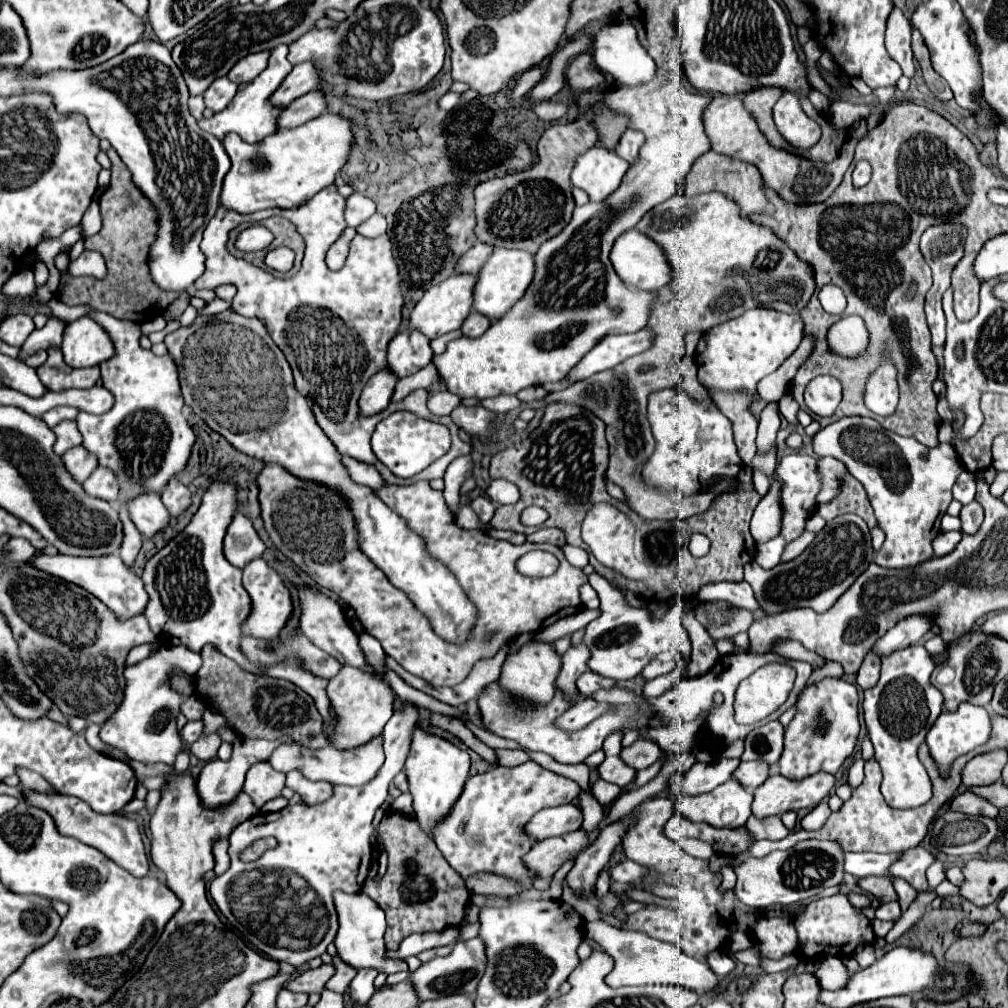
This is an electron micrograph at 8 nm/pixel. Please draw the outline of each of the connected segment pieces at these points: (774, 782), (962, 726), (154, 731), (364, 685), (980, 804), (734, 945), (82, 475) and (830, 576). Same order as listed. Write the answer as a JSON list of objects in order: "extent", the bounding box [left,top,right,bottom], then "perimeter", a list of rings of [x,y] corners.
[{"extent":[753,773,835,815],"perimeter":[[[813,773],[801,781],[791,781],[783,775],[771,775],[763,785],[755,789],[753,815],[781,815],[785,811],[797,811],[803,807],[815,807],[829,795],[835,785],[831,773]]]},{"extent":[925,703,991,777],"perimeter":[[[961,703],[957,711],[947,711],[947,709],[941,711],[939,719],[933,723],[933,727],[931,727],[931,731],[927,733],[927,739],[925,739],[931,757],[935,759],[935,765],[939,767],[939,775],[947,777],[947,769],[951,769],[951,763],[957,757],[967,755],[975,747],[983,745],[989,739],[989,733],[991,733],[989,713],[979,705]]]},{"extent":[99,645,201,765],"perimeter":[[[163,645],[151,657],[143,659],[137,665],[125,669],[127,689],[121,707],[115,715],[103,723],[99,737],[121,749],[131,761],[139,761],[145,765],[167,763],[173,765],[177,753],[181,751],[181,741],[177,733],[177,717],[181,713],[181,703],[185,699],[183,693],[171,687],[171,671],[181,671],[187,677],[195,677],[201,667],[201,655],[183,647],[183,645]]]},{"extent":[327,633,397,749],"perimeter":[[[361,633],[359,647],[363,647],[363,653],[367,655],[367,659],[371,659],[371,667],[375,667],[375,675],[371,675],[371,671],[359,671],[359,667],[343,667],[339,675],[335,675],[329,681],[327,687],[327,695],[331,699],[331,707],[337,717],[333,729],[327,729],[327,733],[331,735],[333,745],[339,749],[357,747],[367,743],[371,737],[381,735],[385,723],[393,715],[393,701],[397,697],[385,675],[387,663],[385,663],[385,651],[381,643],[369,633]]]},{"extent":[951,791,999,817],"perimeter":[[[973,791],[955,795],[955,799],[951,801],[951,809],[961,811],[971,817],[973,815],[983,815],[983,817],[997,817],[999,815],[999,807],[987,803],[987,799],[981,799],[981,795],[975,795]]]},{"extent":[729,933,753,953],"perimeter":[[[735,933],[731,937],[731,947],[729,947],[729,953],[737,953],[737,951],[743,951],[743,949],[749,949],[753,947],[753,941],[749,941],[749,937],[745,933]]]},{"extent":[63,445,99,483],"perimeter":[[[83,445],[67,451],[63,455],[63,463],[65,463],[67,471],[73,475],[73,479],[79,483],[83,483],[91,475],[91,471],[95,471],[95,467],[99,465],[95,455],[91,455]]]},{"extent":[744,515,875,613],"perimeter":[[[839,515],[829,521],[823,531],[817,533],[813,543],[793,561],[779,563],[765,571],[755,561],[744,566],[744,580],[753,587],[755,597],[767,613],[779,613],[795,607],[811,607],[815,611],[827,611],[845,589],[867,569],[875,551],[871,547],[871,535],[867,523],[857,515]]]}]

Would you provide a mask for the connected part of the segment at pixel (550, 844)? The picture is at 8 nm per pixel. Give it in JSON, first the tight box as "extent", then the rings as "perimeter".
{"extent":[523,829,589,879],"perimeter":[[[579,829],[575,833],[567,833],[567,835],[561,835],[561,837],[537,841],[533,845],[533,849],[523,857],[523,861],[525,861],[527,867],[535,869],[537,877],[551,879],[555,875],[555,871],[565,861],[575,859],[577,853],[581,853],[587,845],[589,845],[587,833]]]}

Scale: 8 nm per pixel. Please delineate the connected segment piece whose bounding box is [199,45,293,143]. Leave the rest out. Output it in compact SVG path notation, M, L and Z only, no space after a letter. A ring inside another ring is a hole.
M279 45L271 51L269 57L269 65L267 69L257 75L257 79L253 79L249 85L245 85L243 89L237 91L237 95L233 97L233 101L219 113L215 113L211 119L201 119L199 127L213 133L217 139L223 139L227 133L237 133L241 135L247 143L257 143L259 139L265 139L267 135L275 133L279 127L275 127L275 119L279 119L279 111L275 111L275 107L271 107L271 103L267 103L267 99L271 97L271 91L275 91L275 87L279 87L279 83L283 83L283 79L291 73L291 63L287 61L285 53L289 52L287 45Z

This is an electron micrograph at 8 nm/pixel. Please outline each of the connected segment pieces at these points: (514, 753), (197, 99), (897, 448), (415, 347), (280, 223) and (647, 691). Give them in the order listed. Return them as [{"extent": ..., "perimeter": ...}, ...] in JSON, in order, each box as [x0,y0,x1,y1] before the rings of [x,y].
[{"extent":[495,749,530,767],"perimeter":[[[496,749],[495,752],[497,754],[497,757],[499,758],[499,764],[505,767],[518,766],[530,760],[529,755],[522,749],[514,749],[512,751]]]},{"extent":[188,95,205,119],"perimeter":[[[195,95],[188,101],[189,111],[195,119],[201,119],[203,117],[203,111],[205,111],[205,101],[201,95]]]},{"extent":[813,417,961,567],"perimeter":[[[843,417],[837,423],[823,427],[813,437],[813,447],[819,457],[835,457],[845,463],[849,473],[865,487],[869,501],[875,509],[877,525],[885,531],[883,547],[879,549],[875,563],[881,567],[913,567],[933,557],[931,541],[939,533],[941,513],[951,503],[951,487],[961,473],[961,461],[951,447],[923,447],[917,439],[895,435],[893,431],[883,429],[877,421],[869,417]]]},{"extent":[389,329,433,377],"perimeter":[[[409,329],[409,333],[401,331],[395,335],[395,339],[389,343],[389,369],[397,377],[407,377],[423,369],[427,363],[431,363],[433,349],[429,345],[431,341],[415,329]]]},{"extent":[261,217,305,279],"perimeter":[[[271,217],[271,219],[265,219],[265,221],[261,221],[261,225],[267,227],[267,229],[275,235],[273,243],[269,245],[269,249],[279,247],[279,245],[285,245],[285,247],[289,247],[289,249],[295,251],[295,265],[293,265],[293,269],[291,269],[289,273],[285,273],[285,275],[279,275],[279,273],[275,273],[275,275],[277,275],[277,277],[283,277],[283,279],[287,279],[287,275],[291,277],[291,273],[297,275],[297,271],[301,269],[305,243],[303,243],[303,237],[295,231],[295,225],[289,223],[287,219],[283,219],[283,217]]]},{"extent":[643,673,677,697],"perimeter":[[[669,673],[669,675],[663,675],[663,677],[657,677],[657,679],[651,679],[645,683],[645,689],[643,689],[643,695],[647,697],[657,697],[657,695],[663,695],[673,683],[677,681],[677,675],[675,673]]]}]

